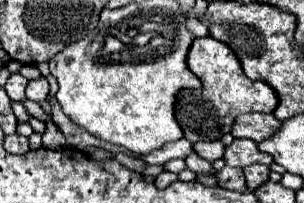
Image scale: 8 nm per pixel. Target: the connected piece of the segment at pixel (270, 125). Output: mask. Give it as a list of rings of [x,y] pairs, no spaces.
[[[251,112],[251,114],[243,114],[235,120],[231,134],[235,138],[249,138],[253,142],[261,142],[261,140],[267,140],[269,136],[273,136],[273,132],[277,132],[277,128],[281,128],[281,122],[273,114]]]

